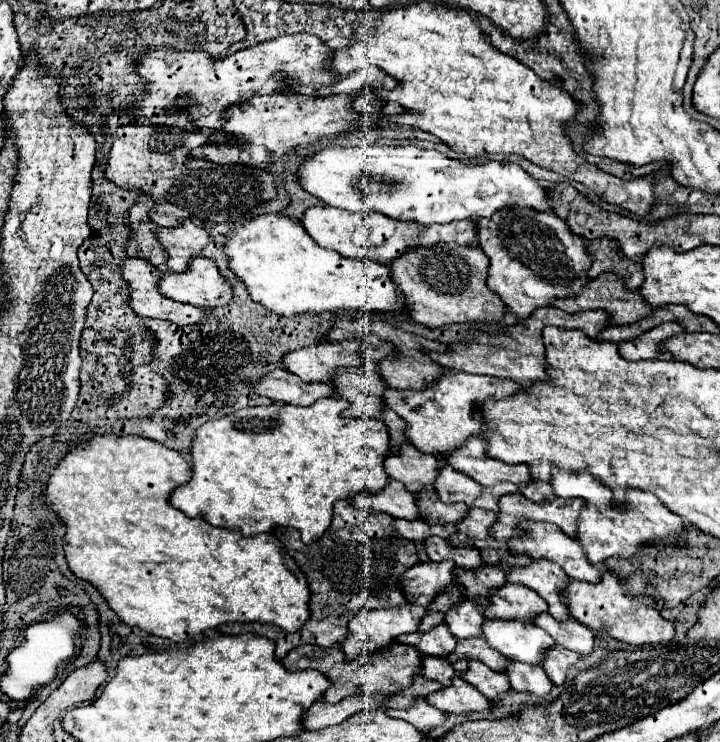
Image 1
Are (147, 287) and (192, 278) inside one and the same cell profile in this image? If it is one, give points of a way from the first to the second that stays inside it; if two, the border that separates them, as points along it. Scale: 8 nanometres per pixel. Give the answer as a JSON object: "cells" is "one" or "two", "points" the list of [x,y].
{"cells":"two","points":[[163,270],[158,282],[158,290],[161,295],[179,303],[203,308],[205,311]]}

